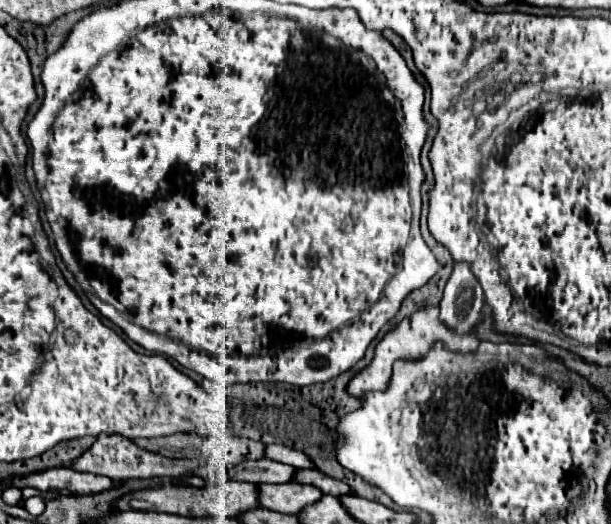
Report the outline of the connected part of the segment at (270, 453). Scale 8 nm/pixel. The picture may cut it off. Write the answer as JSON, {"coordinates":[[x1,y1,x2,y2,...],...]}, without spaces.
{"coordinates":[[271,444,265,448,265,456,275,460,275,462,281,462,281,464,289,464,289,466,295,466,295,468,317,468,309,456,305,456,303,452,299,450,293,450,293,448,287,448,287,446,277,446,277,444]]}

